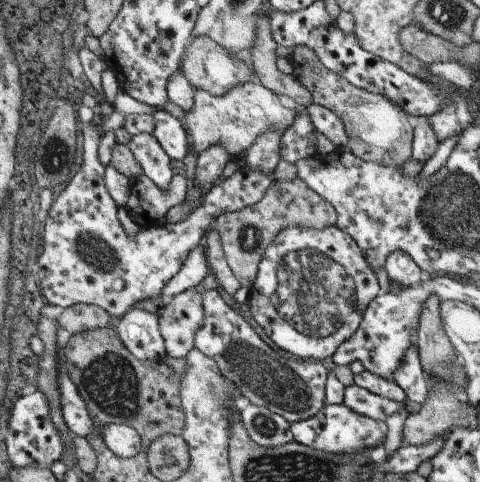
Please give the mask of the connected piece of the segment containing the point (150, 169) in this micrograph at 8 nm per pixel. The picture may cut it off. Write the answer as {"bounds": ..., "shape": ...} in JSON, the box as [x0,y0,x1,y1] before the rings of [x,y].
{"bounds":[126,134,173,189],"shape":[[[137,134],[131,136],[126,146],[141,165],[142,174],[161,189],[165,189],[173,173],[169,166],[170,157],[161,149],[157,140],[150,134]]]}

